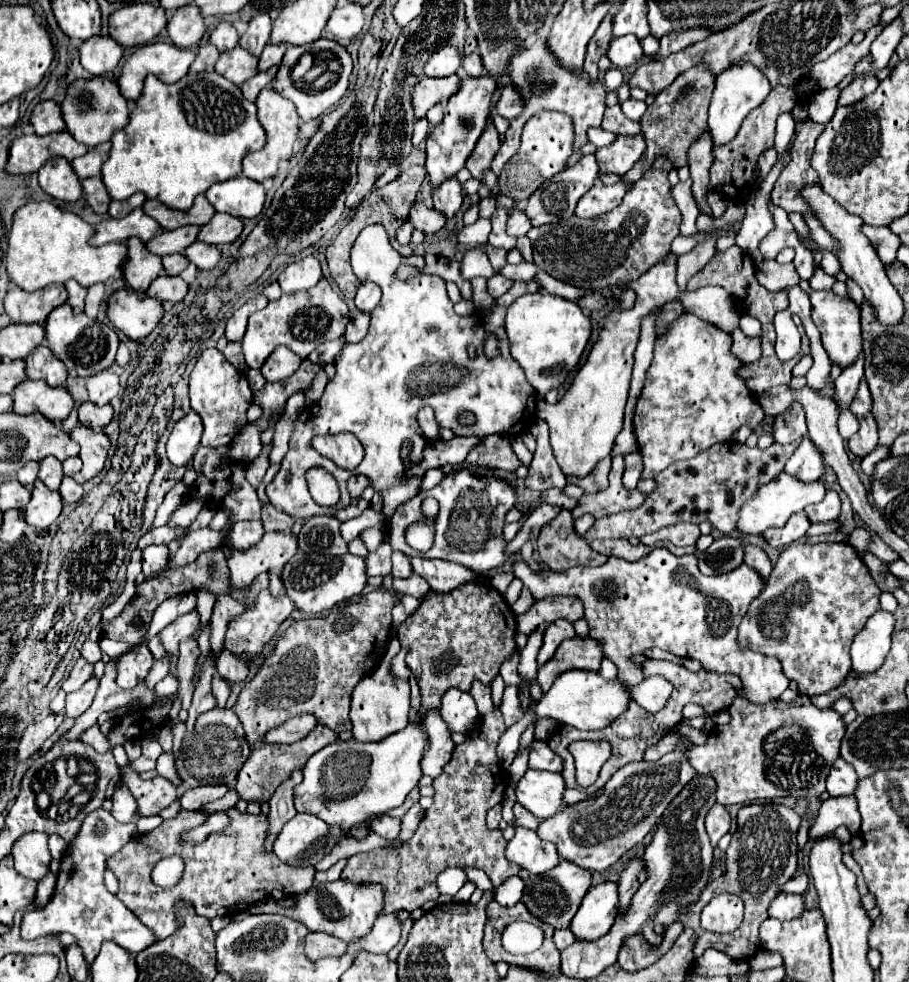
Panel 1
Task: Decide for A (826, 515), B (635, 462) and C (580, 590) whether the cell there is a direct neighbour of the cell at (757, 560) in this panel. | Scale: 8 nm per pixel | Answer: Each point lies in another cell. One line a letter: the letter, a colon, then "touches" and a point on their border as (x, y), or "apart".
A: apart
B: apart
C: touches (755, 570)

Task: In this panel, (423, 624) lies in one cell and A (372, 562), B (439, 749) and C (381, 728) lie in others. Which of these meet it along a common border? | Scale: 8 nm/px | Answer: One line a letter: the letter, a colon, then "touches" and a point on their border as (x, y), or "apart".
A: apart
B: touches (427, 711)
C: touches (398, 639)

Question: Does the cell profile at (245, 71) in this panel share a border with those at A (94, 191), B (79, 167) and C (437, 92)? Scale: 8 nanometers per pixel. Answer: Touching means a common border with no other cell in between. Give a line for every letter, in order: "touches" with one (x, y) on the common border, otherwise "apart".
A: apart
B: apart
C: apart

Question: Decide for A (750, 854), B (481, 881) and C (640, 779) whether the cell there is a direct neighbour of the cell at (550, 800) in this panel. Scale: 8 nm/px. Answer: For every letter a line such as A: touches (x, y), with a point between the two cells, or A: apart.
A: apart
B: apart
C: touches (554, 814)

